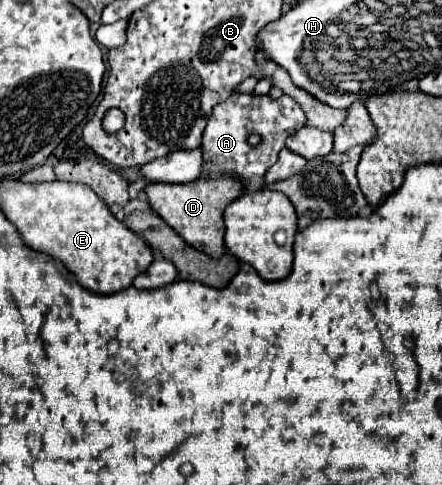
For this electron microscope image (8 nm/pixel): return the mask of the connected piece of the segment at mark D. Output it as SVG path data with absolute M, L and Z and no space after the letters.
M232 176L198 178L188 184L148 184L148 202L192 248L214 258L224 256L224 210L230 202L244 194L244 184Z

